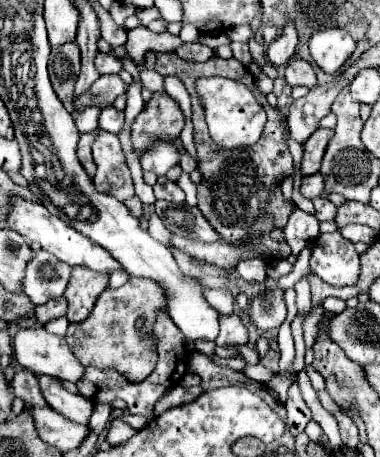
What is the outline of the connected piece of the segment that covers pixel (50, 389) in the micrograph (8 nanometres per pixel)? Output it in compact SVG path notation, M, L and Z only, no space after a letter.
M38 375L38 381L40 381L40 389L42 389L44 399L48 401L48 405L56 413L60 413L68 421L76 421L80 425L90 423L90 417L94 413L94 403L92 401L84 399L82 395L68 393L54 377Z

